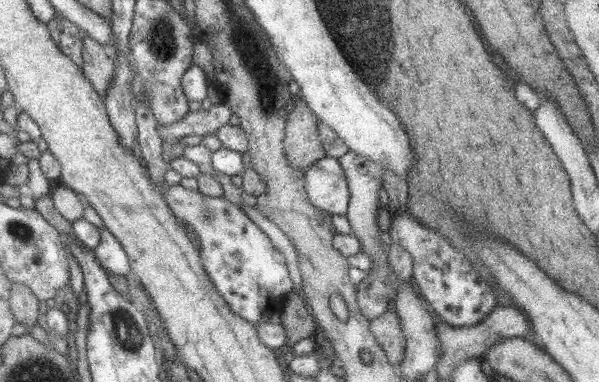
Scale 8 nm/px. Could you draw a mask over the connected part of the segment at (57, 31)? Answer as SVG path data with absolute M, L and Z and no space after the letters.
M54 18L47 22L47 27L50 38L54 41L58 50L80 67L83 61L81 55L83 36L77 26L64 18Z

